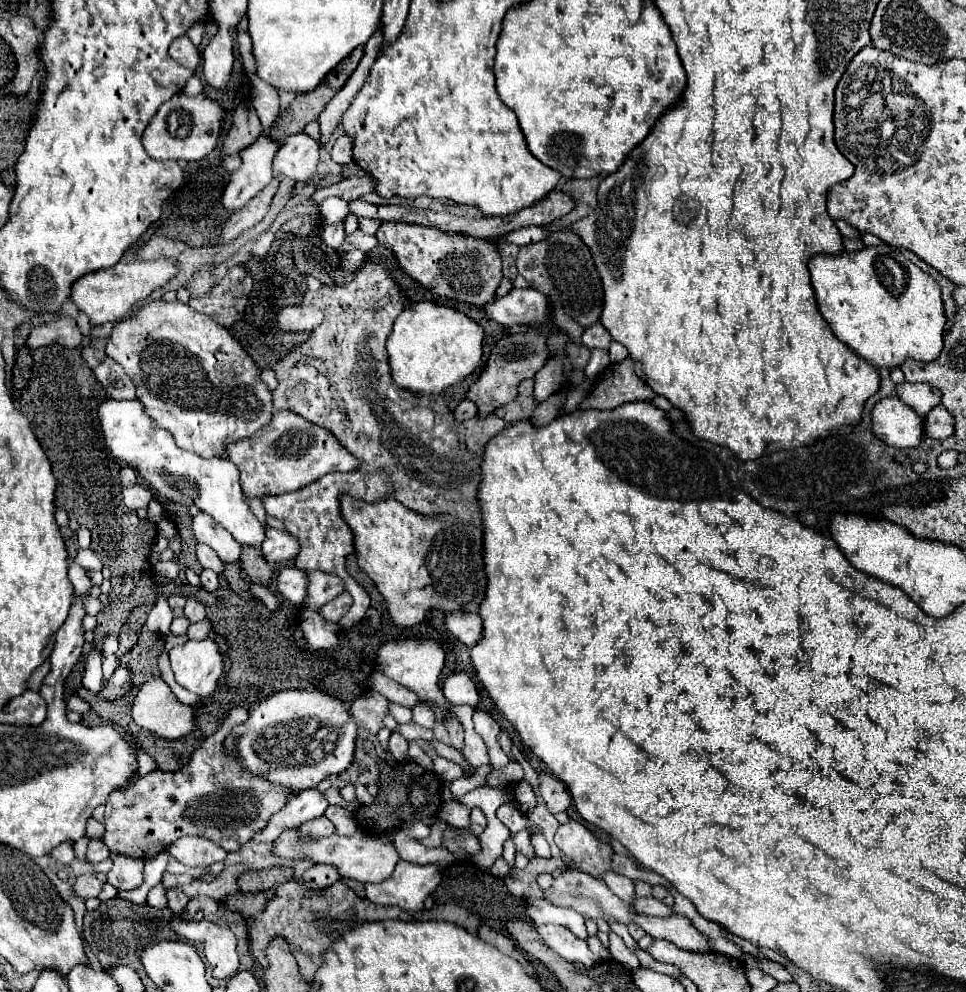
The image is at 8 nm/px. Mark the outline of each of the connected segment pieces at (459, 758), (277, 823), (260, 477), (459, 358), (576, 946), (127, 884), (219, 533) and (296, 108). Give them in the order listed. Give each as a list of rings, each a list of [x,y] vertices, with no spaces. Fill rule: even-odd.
[[[433,741],[433,747],[435,747],[435,751],[437,751],[437,755],[441,755],[441,757],[447,757],[447,759],[451,759],[453,763],[457,763],[457,765],[461,765],[463,769],[469,769],[469,777],[473,777],[475,775],[475,769],[463,759],[463,755],[459,755],[457,753],[457,749],[455,747],[449,747],[449,745],[443,745],[443,743],[439,743],[439,741]]]
[[[317,789],[299,791],[293,799],[289,799],[285,809],[281,809],[279,813],[275,813],[269,819],[269,825],[263,829],[263,833],[255,835],[255,841],[271,843],[281,833],[281,829],[299,827],[315,817],[321,817],[327,807],[329,807],[329,803],[321,791],[317,791]]]
[[[287,409],[275,413],[271,423],[257,431],[253,437],[231,443],[227,447],[227,453],[241,473],[241,487],[245,495],[251,497],[297,491],[317,481],[321,475],[333,471],[349,473],[361,465],[361,461],[353,457],[331,431]]]
[[[419,301],[407,305],[395,319],[387,339],[391,377],[395,385],[417,393],[439,393],[475,371],[483,355],[483,327],[465,313]]]
[[[545,925],[545,929],[541,929],[539,935],[555,953],[559,953],[563,959],[567,959],[571,963],[581,963],[585,967],[593,967],[595,963],[601,961],[595,953],[589,951],[587,941],[577,939],[569,929],[565,929],[561,925]]]
[[[113,855],[113,869],[107,873],[107,883],[117,889],[137,889],[143,883],[143,859]]]
[[[199,513],[193,517],[193,533],[199,543],[209,545],[221,561],[225,563],[237,563],[241,555],[241,545],[221,527],[211,515]]]
[[[357,47],[343,63],[339,63],[333,71],[329,71],[329,75],[325,75],[325,79],[313,91],[299,93],[295,101],[285,111],[281,111],[269,137],[273,137],[275,141],[285,141],[285,137],[301,133],[307,123],[315,121],[319,113],[325,109],[327,101],[331,101],[333,95],[347,83],[361,57],[363,47]]]

